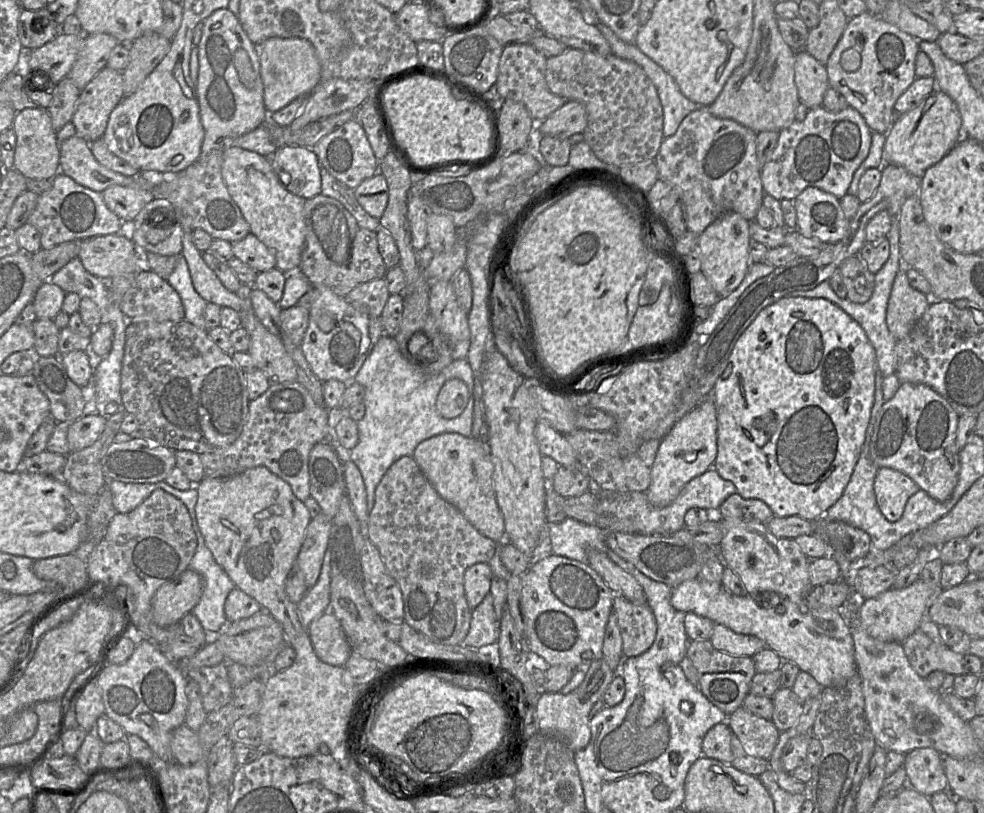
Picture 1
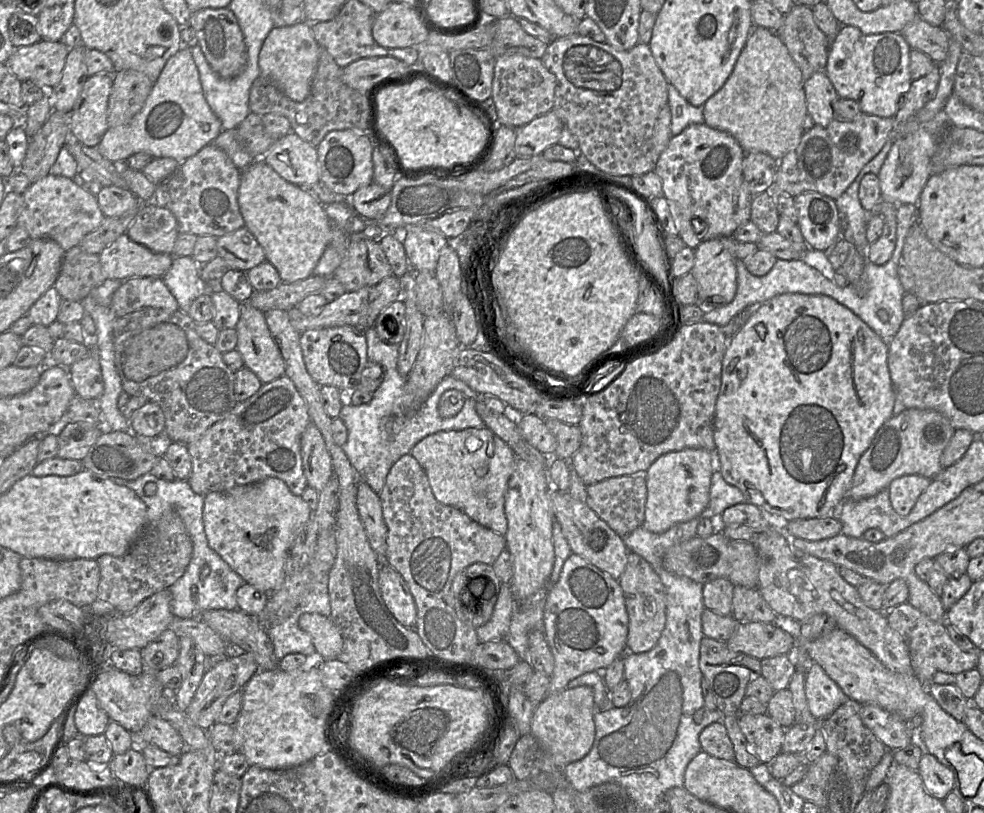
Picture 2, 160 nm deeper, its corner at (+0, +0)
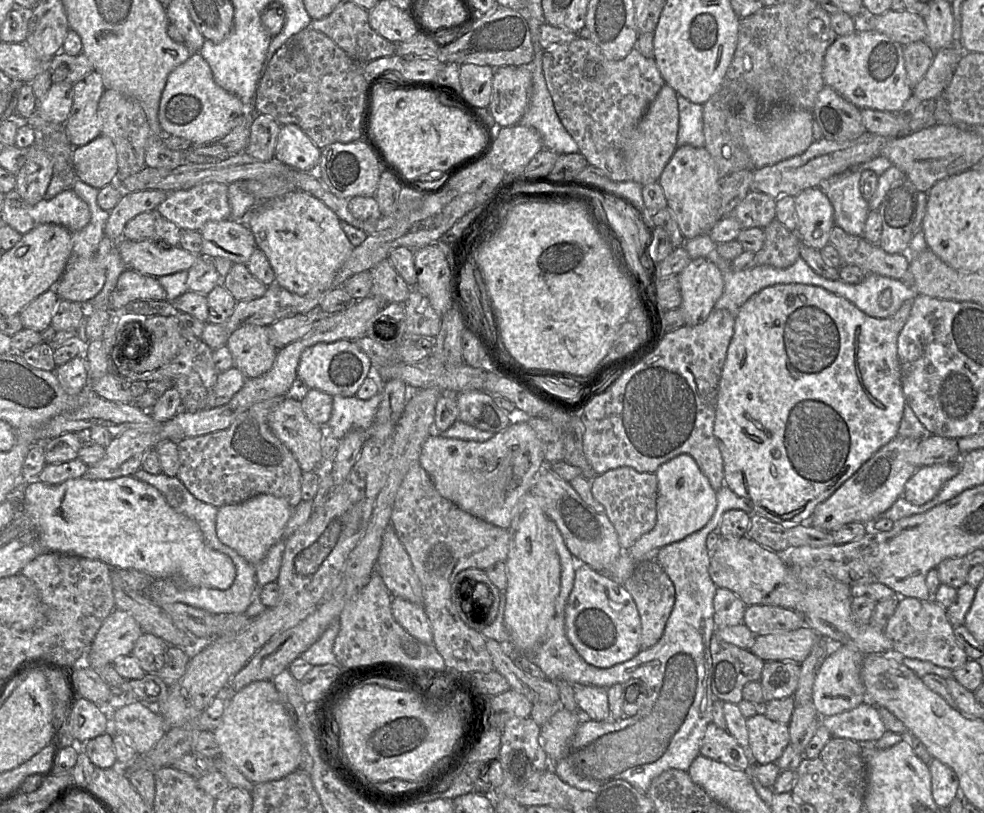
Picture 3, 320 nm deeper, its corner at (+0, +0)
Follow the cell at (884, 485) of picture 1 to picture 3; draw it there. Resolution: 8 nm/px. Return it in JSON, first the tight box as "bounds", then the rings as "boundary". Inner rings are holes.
{"bounds":[902,462,959,505],"boundary":[[[959,462],[920,467],[906,482],[902,496],[911,504],[923,505],[933,499],[959,470]]]}

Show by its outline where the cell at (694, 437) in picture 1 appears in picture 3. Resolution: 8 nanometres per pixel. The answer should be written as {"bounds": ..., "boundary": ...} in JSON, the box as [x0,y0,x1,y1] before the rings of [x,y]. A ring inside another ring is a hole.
{"bounds":[624,454,717,562],"boundary":[[[680,454],[661,464],[655,475],[657,477],[656,524],[650,532],[642,535],[628,550],[624,550],[638,562],[654,558],[654,553],[659,548],[678,542],[703,528],[714,514],[717,505],[716,491],[711,487],[695,460],[688,454]]]}

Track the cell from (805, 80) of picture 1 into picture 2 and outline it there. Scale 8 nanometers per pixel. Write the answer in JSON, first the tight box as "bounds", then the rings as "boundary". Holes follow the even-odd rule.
{"bounds":[804,71,840,126],"boundary":[[[825,71],[814,73],[804,81],[807,112],[814,123],[820,126],[827,126],[833,119],[834,103],[840,98],[828,79]]]}

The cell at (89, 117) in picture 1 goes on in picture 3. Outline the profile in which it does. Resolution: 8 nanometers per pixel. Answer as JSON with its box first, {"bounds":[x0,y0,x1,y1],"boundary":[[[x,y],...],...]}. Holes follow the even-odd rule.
{"bounds":[65,71,106,147],"boundary":[[[92,71],[73,85],[73,103],[65,130],[73,147],[88,144],[102,135],[99,101],[106,90],[101,74]]]}

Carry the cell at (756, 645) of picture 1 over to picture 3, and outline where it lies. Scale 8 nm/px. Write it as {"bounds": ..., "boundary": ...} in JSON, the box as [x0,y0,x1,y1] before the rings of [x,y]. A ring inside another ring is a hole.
{"bounds":[749,626,820,664],"boundary":[[[805,626],[797,630],[758,635],[749,651],[766,661],[793,661],[801,664],[820,635]]]}

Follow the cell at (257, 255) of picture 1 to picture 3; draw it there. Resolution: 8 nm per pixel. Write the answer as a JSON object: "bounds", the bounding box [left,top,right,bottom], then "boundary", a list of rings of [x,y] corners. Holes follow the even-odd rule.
{"bounds":[198,221,258,264],"boundary":[[[209,221],[198,231],[203,238],[202,255],[209,258],[223,257],[233,263],[247,264],[258,248],[245,221]]]}

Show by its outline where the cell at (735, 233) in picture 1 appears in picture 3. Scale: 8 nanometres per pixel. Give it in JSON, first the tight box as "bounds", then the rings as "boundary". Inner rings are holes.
{"bounds":[678,257,724,325],"boundary":[[[700,257],[690,260],[678,274],[678,280],[682,297],[680,309],[685,325],[704,322],[724,290],[720,270],[710,260]]]}

